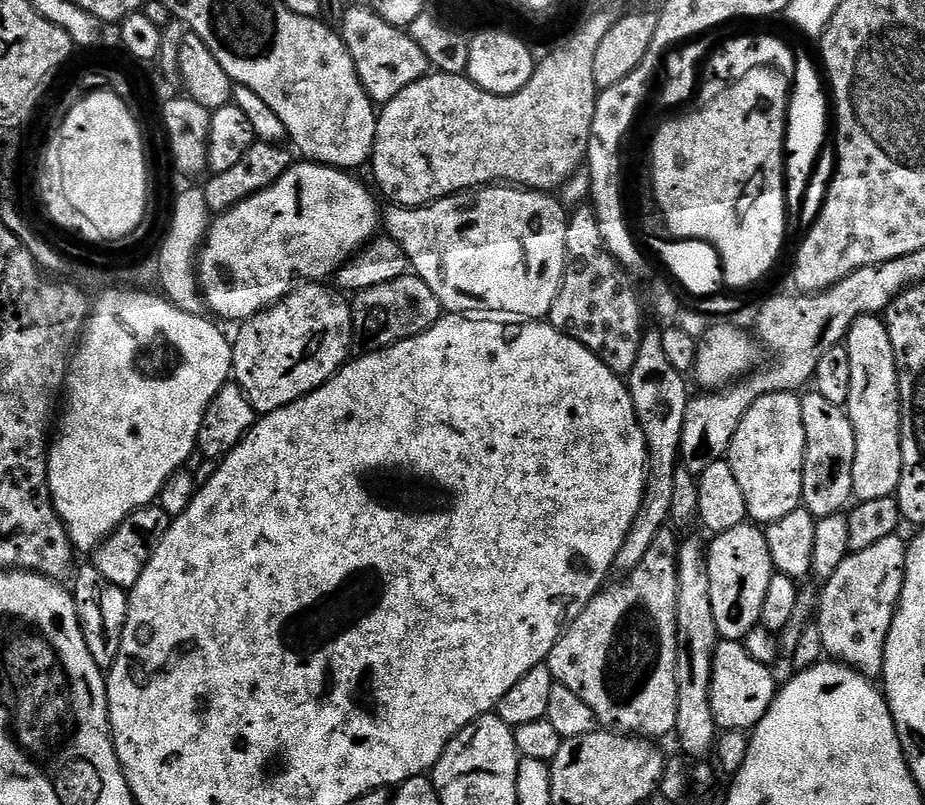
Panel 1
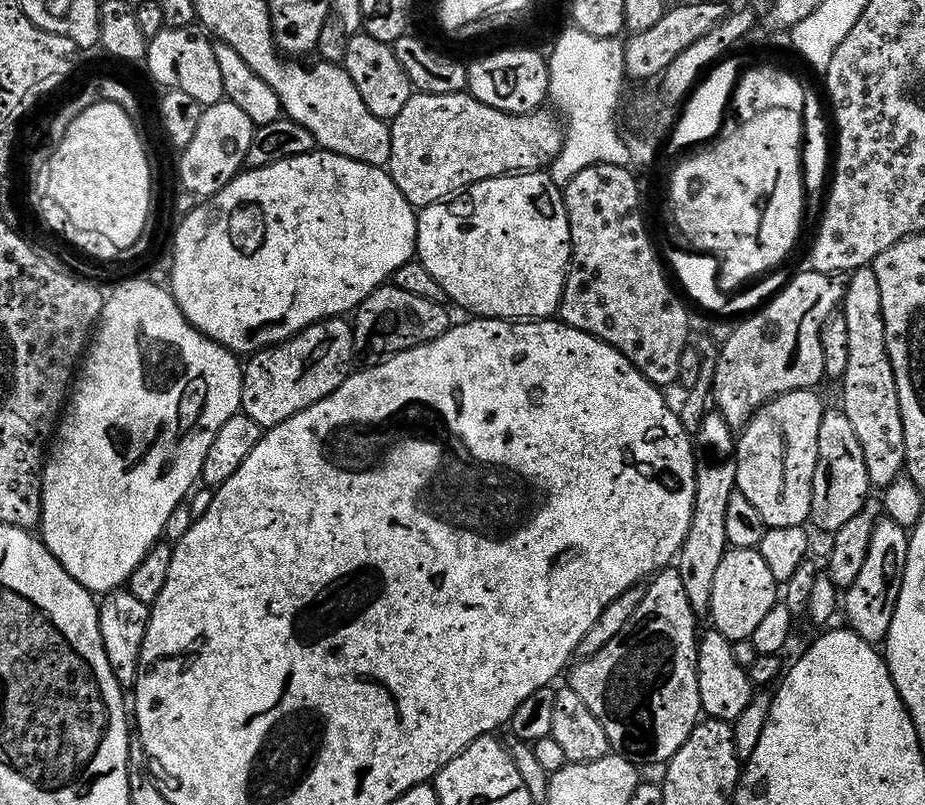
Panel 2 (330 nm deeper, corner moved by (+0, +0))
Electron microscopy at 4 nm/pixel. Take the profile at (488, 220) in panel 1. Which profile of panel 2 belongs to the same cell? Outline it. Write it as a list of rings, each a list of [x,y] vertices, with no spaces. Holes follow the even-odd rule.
[[[543,171],[495,176],[471,184],[455,198],[419,209],[416,250],[428,276],[460,308],[486,320],[547,320],[557,315],[569,267],[567,214],[552,197],[553,185]]]

